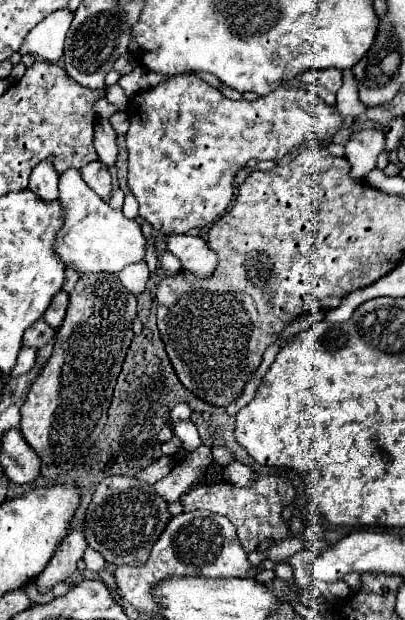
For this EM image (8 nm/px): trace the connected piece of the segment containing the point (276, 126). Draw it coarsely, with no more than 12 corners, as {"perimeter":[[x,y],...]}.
{"perimeter":[[193,74],[127,106],[129,190],[161,234],[213,224],[247,160],[343,116],[287,82],[227,100]]}

